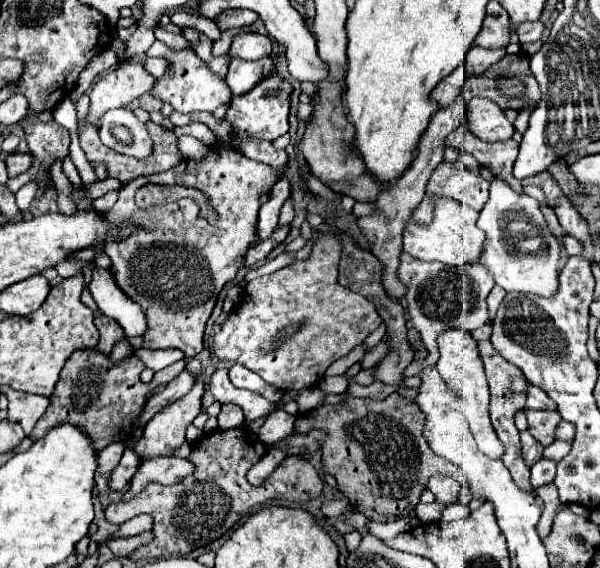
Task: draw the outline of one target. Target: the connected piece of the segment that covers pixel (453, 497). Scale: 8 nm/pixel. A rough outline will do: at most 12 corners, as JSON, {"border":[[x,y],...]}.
{"border":[[435,473],[426,489],[443,504],[457,502],[453,475]]}

